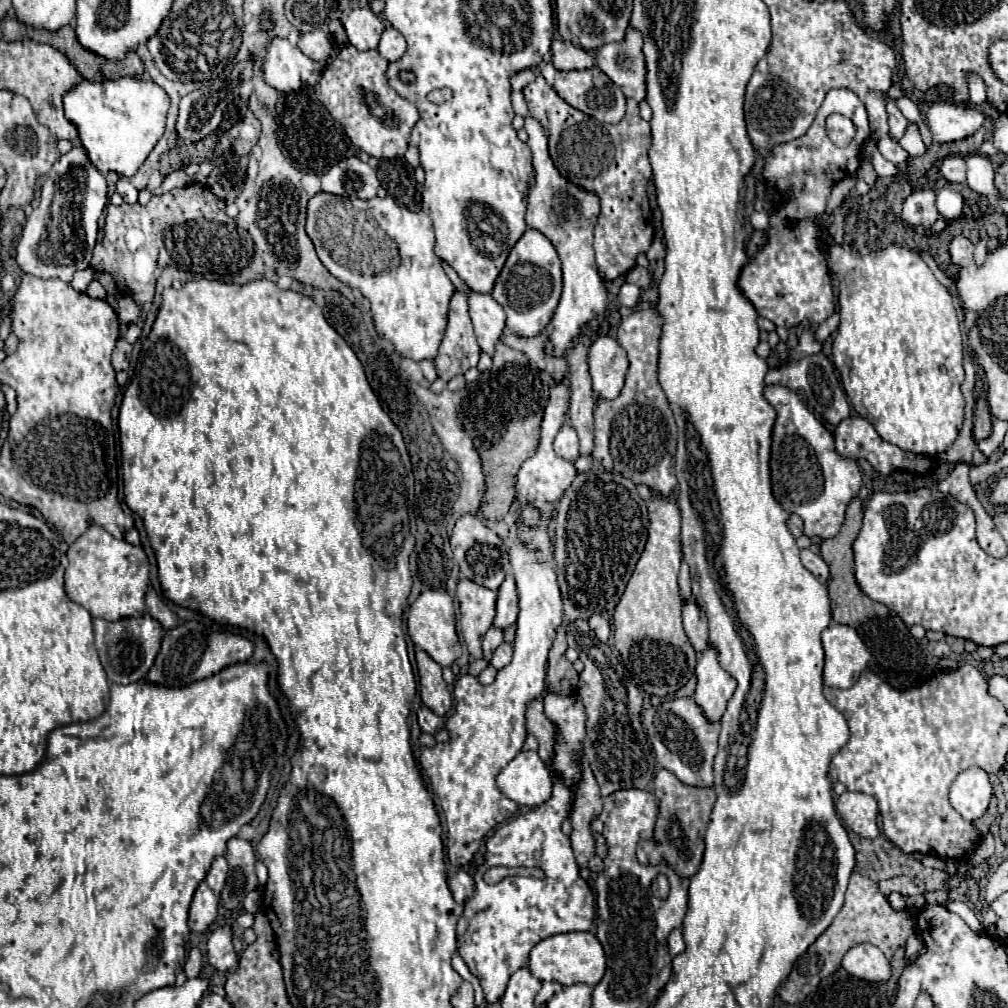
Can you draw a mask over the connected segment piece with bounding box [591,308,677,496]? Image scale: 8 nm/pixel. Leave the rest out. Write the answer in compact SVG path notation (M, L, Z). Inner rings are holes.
M653 308L647 310L637 310L627 314L619 328L617 328L617 342L625 348L629 356L629 370L627 370L627 380L625 388L615 400L597 400L595 406L595 448L593 448L593 458L605 468L605 470L617 470L625 478L633 482L647 484L649 488L657 490L663 496L669 496L675 486L675 440L677 440L677 428L675 420L671 414L671 408L667 404L667 398L657 382L657 344L659 344L659 334L661 334L661 318Z

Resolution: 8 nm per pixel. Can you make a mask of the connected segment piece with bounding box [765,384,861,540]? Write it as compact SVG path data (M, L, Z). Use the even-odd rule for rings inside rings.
M777 384L765 386L765 398L777 410L771 446L773 496L787 512L803 518L805 534L809 538L833 538L843 526L849 502L861 488L861 470L855 460L837 454L829 430L807 410L791 388Z

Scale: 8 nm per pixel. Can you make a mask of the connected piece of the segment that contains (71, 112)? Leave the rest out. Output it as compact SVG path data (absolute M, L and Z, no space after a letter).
M131 76L101 82L81 78L63 96L65 116L77 126L93 166L103 174L115 170L121 176L133 176L163 136L169 102L167 92L159 84L143 78L135 80Z

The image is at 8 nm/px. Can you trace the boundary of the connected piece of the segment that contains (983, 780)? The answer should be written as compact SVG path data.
M969 768L951 784L949 802L965 820L975 822L987 814L991 792L989 774L981 768Z

